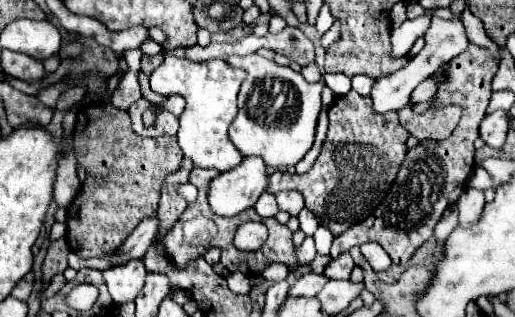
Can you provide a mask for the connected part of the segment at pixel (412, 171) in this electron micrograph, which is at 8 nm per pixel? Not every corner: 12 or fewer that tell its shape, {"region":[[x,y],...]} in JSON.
{"region":[[475,44],[447,64],[431,108],[461,106],[423,140],[331,258],[377,242],[405,266],[467,188],[499,61]]}

